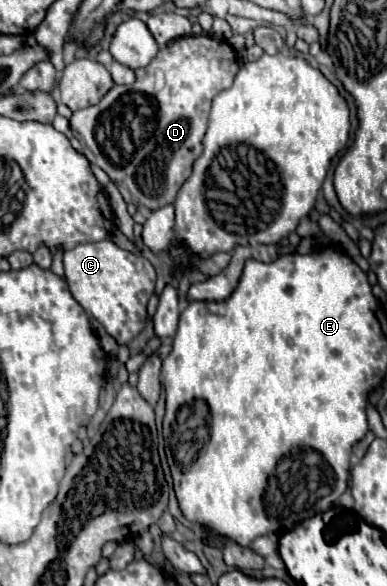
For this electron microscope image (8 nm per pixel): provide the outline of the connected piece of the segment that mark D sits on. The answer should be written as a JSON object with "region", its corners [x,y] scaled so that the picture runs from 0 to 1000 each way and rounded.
{"region":[[[543,60],[455,67],[455,73],[419,80],[377,118],[351,121],[351,142],[300,145],[248,183],[191,189],[181,224],[222,247],[222,271],[274,292],[326,346],[341,343],[403,360],[450,346],[455,326],[486,305],[496,278],[517,265],[543,172],[599,145],[615,118],[610,90],[584,70]]]}

